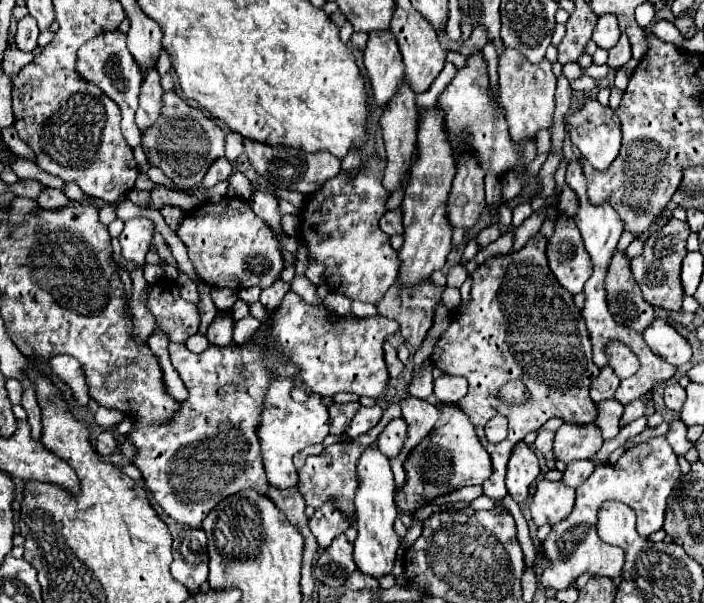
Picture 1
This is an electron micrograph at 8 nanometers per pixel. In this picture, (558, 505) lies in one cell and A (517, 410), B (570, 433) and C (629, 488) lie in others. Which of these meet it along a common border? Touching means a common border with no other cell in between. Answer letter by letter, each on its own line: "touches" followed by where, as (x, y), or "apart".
A: apart
B: apart
C: touches (570, 512)

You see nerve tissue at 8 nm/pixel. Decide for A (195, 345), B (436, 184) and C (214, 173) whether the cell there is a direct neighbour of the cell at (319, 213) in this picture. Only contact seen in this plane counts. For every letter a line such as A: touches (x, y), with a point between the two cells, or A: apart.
A: apart
B: touches (398, 266)
C: apart

